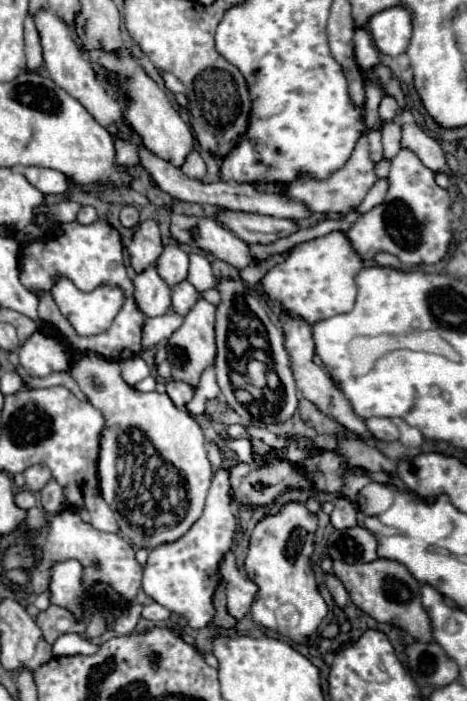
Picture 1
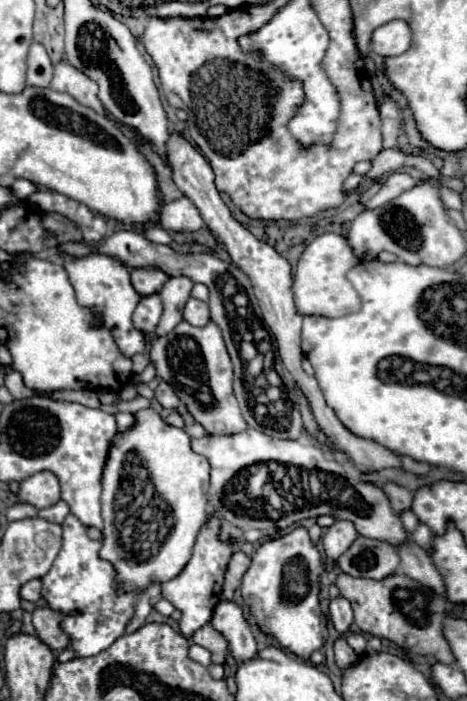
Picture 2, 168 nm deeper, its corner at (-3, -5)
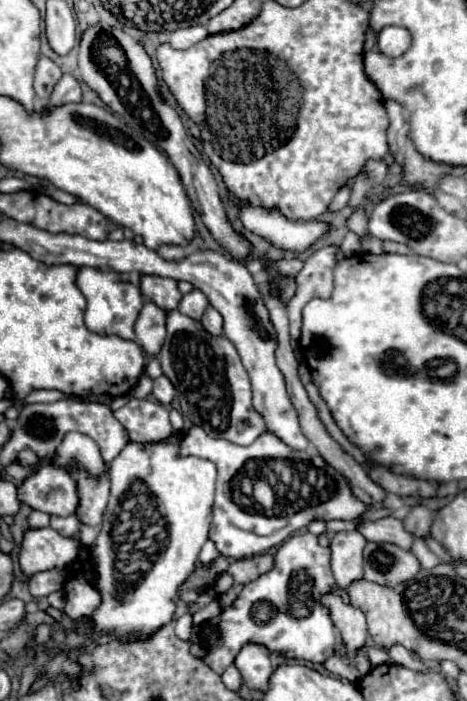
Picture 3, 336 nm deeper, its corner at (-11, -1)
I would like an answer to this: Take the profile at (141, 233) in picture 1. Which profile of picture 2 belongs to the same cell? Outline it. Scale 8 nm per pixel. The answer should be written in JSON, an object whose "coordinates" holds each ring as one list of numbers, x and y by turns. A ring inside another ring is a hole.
{"coordinates":[[131,270,131,284,141,296,161,292,167,280,167,274,159,274,159,270]]}

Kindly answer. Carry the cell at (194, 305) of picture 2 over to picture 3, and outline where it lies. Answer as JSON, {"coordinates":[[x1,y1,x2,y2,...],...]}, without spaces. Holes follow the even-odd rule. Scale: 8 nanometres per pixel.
{"coordinates":[[207,306,205,314,201,318,201,324,213,336,219,336,223,332,223,318,221,318,221,314,213,306]]}

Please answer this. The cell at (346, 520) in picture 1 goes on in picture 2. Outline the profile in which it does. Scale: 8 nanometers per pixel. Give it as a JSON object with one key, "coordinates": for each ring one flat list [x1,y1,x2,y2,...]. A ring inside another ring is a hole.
{"coordinates":[[339,520,331,528,327,528,323,536,323,548,325,548,325,568,333,570,337,566,337,560,341,554,349,550,349,546,357,540,357,530,351,522]]}

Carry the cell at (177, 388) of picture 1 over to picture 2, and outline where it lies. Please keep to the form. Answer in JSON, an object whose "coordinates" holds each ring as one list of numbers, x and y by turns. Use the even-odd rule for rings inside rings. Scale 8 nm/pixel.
{"coordinates":[[159,382,159,386,155,388,155,400,163,408,177,408,179,406,179,398,175,398,175,392,171,390,171,386,167,386,167,382]]}

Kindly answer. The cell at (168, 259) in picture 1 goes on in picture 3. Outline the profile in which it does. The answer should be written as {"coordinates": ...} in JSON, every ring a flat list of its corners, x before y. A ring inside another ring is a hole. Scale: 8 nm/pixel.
{"coordinates":[[193,290,189,294,185,294,177,306,177,310,189,318,195,318,195,320,201,320,205,308,207,308,207,296,199,290]]}

